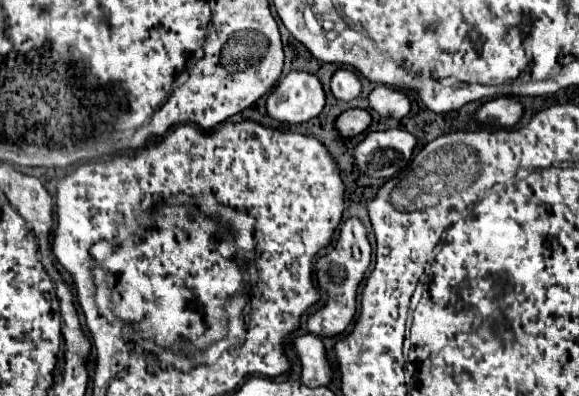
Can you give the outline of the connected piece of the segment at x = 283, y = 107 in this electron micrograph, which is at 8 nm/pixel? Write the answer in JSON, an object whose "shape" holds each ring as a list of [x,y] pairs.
{"shape":[[[290,72],[270,92],[266,112],[272,120],[302,124],[322,112],[324,100],[324,90],[316,76],[308,72]]]}

